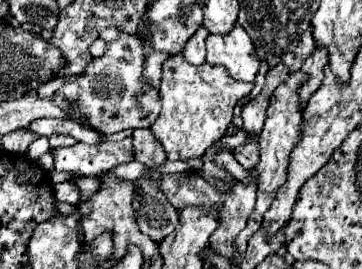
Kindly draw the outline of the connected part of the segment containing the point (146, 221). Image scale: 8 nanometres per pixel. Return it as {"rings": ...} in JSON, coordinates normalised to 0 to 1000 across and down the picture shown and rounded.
{"rings":[[[436,643],[387,665],[392,710],[370,725],[370,784],[387,836],[387,859],[409,874],[425,903],[442,903],[459,874],[470,874],[492,836],[492,792],[464,755],[459,725],[436,710],[431,673],[442,673]]]}

